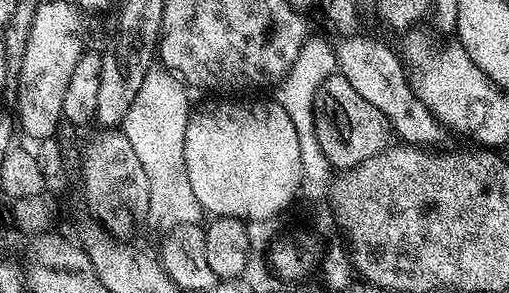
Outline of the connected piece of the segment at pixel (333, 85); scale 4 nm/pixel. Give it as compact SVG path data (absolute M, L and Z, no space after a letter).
M340 74L330 76L322 85L314 99L314 125L316 138L320 142L320 150L324 150L324 158L336 170L355 168L360 162L372 158L387 147L391 139L392 129L389 122L372 106L372 102L360 98L348 78Z

